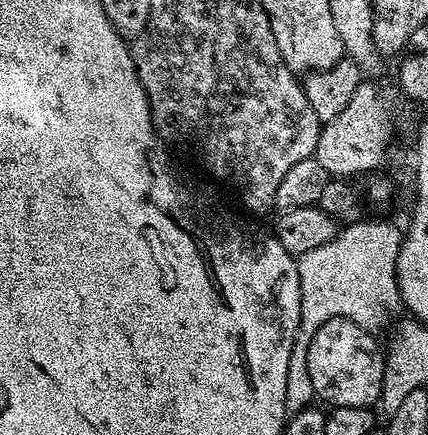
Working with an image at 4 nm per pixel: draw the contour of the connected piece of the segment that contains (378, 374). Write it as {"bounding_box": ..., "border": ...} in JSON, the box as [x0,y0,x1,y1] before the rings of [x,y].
{"bounding_box":[308,318,385,408],"border":[[[350,318],[326,320],[322,328],[310,340],[308,367],[312,393],[317,399],[329,402],[329,407],[362,408],[375,407],[384,390],[385,355],[376,351],[376,342],[369,331],[363,330],[359,321]]]}

